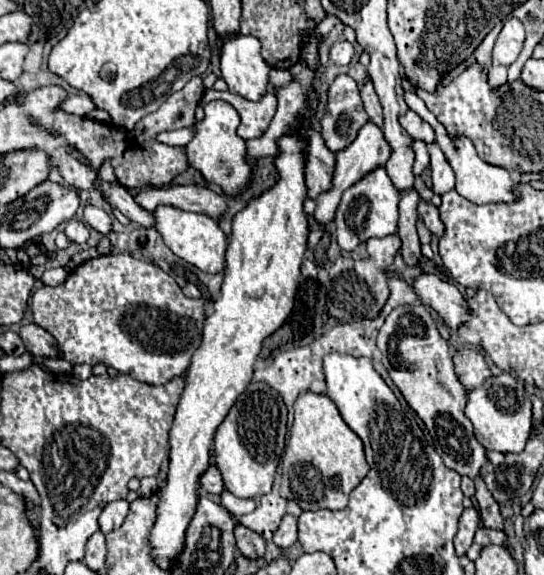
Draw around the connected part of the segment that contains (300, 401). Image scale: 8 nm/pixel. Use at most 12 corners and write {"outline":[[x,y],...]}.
{"outline":[[327,394],[295,400],[281,496],[343,510],[363,442]]}

